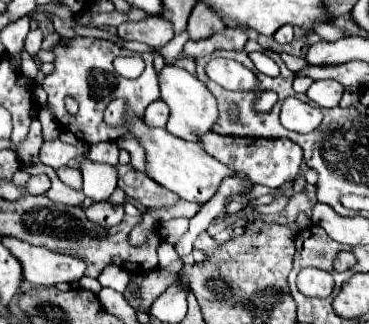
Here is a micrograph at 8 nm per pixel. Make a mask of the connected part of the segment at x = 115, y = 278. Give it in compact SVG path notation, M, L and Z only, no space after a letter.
M107 265L101 275L97 277L97 281L101 283L101 287L111 287L119 293L123 293L127 289L127 281L129 281L129 273L117 265Z

